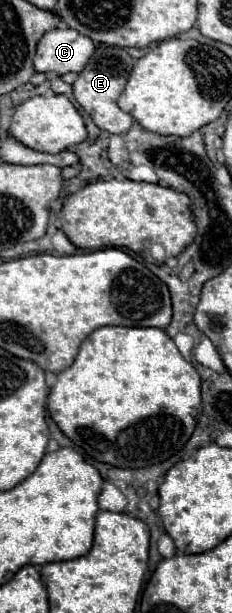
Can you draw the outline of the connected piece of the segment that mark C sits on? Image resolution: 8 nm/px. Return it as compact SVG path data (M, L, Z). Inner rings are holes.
M51 29L37 45L35 71L53 71L57 75L81 73L93 51L93 41L75 29Z

